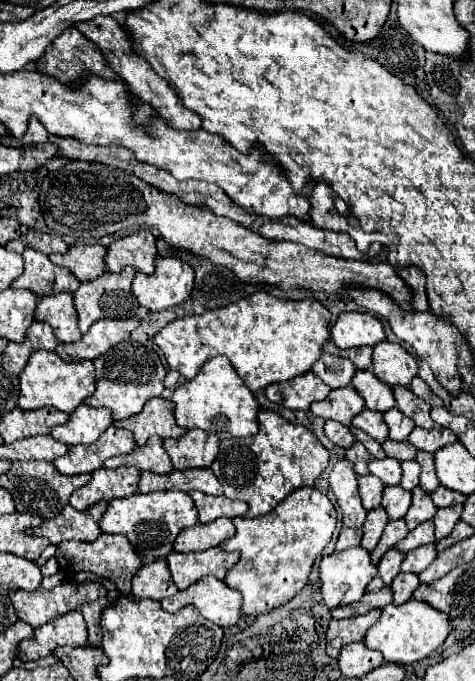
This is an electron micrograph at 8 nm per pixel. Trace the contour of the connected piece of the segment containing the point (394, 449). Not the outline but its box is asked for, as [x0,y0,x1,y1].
[383,440,417,462]

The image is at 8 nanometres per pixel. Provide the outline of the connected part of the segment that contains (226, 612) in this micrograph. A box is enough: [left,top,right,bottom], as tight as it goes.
[161,576,243,628]

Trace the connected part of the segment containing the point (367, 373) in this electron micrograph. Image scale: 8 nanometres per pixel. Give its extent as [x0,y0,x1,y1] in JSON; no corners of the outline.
[351,370,395,412]

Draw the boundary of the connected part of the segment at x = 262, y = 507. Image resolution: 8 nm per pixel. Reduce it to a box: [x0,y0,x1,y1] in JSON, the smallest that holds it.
[211,410,329,518]

